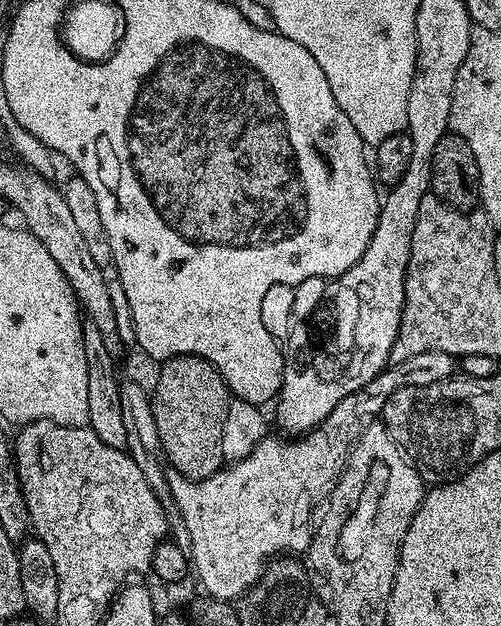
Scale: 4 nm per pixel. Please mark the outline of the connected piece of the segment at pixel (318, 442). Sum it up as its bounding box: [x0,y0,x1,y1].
[166,350,456,601]

